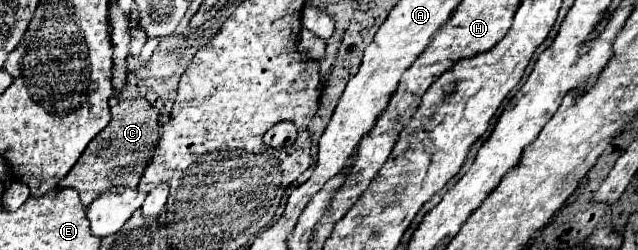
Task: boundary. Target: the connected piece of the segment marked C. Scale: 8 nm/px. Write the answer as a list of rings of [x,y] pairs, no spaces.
[[[147,99],[121,101],[111,107],[111,115],[113,119],[105,131],[101,131],[101,135],[89,143],[77,167],[73,167],[59,183],[60,187],[79,191],[85,207],[89,207],[91,201],[101,193],[121,193],[125,189],[135,189],[159,139],[159,111]]]

